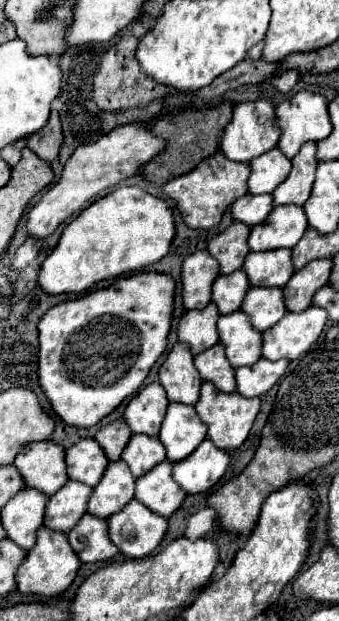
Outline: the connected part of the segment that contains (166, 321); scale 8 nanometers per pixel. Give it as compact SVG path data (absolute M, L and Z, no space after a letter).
M138 273L116 279L110 287L92 291L78 299L62 301L40 319L38 375L54 413L68 425L92 427L110 415L128 395L136 393L152 365L164 353L174 313L176 281L164 273Z

